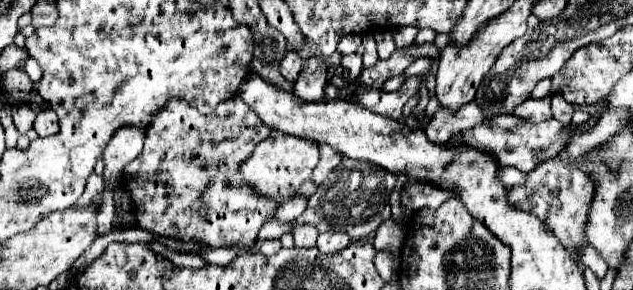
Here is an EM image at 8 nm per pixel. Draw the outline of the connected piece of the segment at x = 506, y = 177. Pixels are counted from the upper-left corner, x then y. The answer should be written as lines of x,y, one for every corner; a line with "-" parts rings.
507,166
507,168
501,168
499,170
499,178
501,182
509,188
509,186
515,186
515,184
523,184
525,182
525,174
513,166

